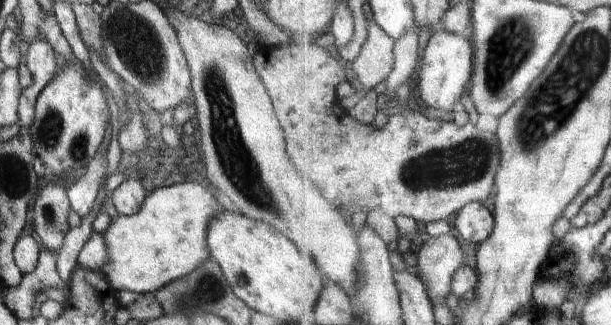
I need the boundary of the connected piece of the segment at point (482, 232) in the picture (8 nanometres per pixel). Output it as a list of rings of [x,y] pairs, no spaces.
[[[475,202],[460,211],[456,227],[464,239],[476,246],[482,245],[493,237],[496,228],[495,213],[486,205]]]

